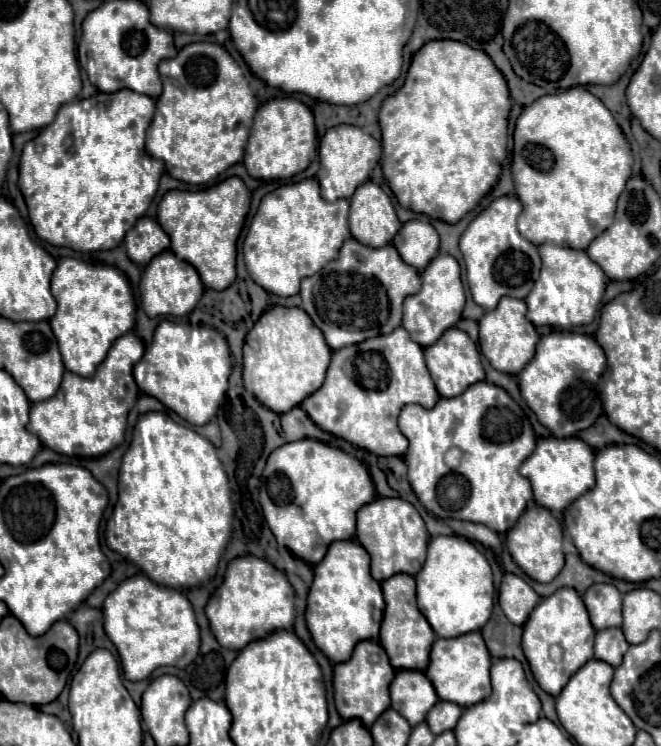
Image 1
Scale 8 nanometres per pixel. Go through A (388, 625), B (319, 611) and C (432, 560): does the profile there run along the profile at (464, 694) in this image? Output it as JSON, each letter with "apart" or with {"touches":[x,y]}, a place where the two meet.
{"A":{"touches":[429,654]},"B":"apart","C":{"touches":[458,636]}}

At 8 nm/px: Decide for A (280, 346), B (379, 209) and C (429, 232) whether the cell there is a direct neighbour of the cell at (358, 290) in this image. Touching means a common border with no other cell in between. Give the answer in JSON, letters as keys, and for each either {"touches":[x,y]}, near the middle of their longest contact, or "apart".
{"A":{"touches":[317,327]},"B":{"touches":[368,245]},"C":{"touches":[404,260]}}

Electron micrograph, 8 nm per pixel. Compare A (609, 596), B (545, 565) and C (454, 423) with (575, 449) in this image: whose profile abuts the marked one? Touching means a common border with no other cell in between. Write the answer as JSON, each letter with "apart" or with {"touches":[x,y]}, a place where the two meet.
{"A":"apart","B":{"touches":[544,507]},"C":{"touches":[525,476]}}

